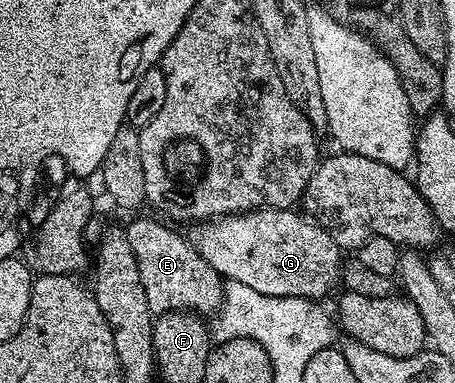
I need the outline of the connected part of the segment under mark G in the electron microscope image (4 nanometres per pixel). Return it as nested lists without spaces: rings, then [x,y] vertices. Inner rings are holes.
[[[257,208],[245,210],[242,214],[225,214],[222,218],[214,218],[199,223],[195,227],[194,245],[202,260],[210,264],[220,274],[220,277],[238,284],[247,284],[262,296],[282,296],[283,298],[311,298],[324,300],[324,297],[337,288],[341,281],[342,249],[332,234],[317,224],[311,217],[296,214],[291,210],[270,210]]]

